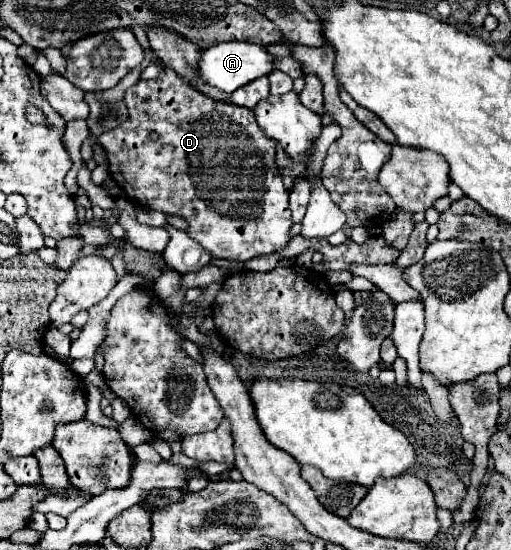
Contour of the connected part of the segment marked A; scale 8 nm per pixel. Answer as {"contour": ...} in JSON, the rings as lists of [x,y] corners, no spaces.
{"contour":[[[221,42],[215,46],[209,46],[205,50],[199,50],[197,58],[197,74],[203,84],[209,84],[213,88],[219,88],[225,94],[235,92],[239,86],[255,80],[257,76],[267,76],[271,68],[273,56],[261,46],[251,42]]]}

